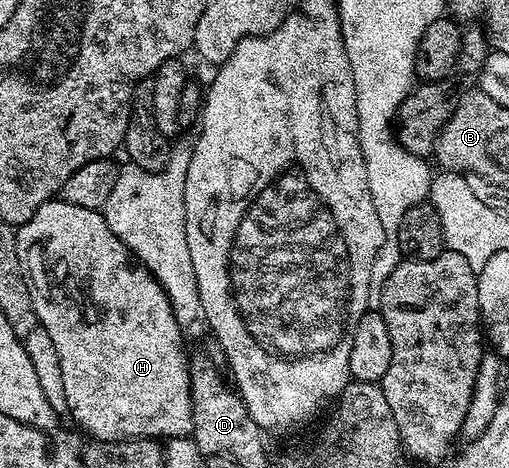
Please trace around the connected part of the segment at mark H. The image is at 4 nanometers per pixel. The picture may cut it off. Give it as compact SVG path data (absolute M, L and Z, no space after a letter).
M57 197L49 199L47 203L34 213L34 217L30 221L19 224L16 231L16 248L18 249L18 257L20 258L20 268L24 271L24 278L28 280L30 287L30 297L34 301L34 309L39 326L46 329L46 333L50 333L50 341L54 341L54 349L58 349L58 365L62 373L62 389L64 390L63 406L68 406L68 411L72 414L72 419L97 443L118 443L126 439L154 439L159 440L160 435L164 435L165 440L179 439L181 437L191 436L192 433L192 390L190 389L190 373L188 372L188 361L190 358L189 352L184 352L184 335L185 332L180 327L178 321L175 320L172 312L171 303L168 300L167 294L164 292L162 285L156 280L155 276L149 274L149 271L144 265L137 265L134 262L133 256L130 254L124 243L108 228L107 221L104 219L100 211L91 211L90 209L82 209L82 205L70 205L65 203L63 199Z

